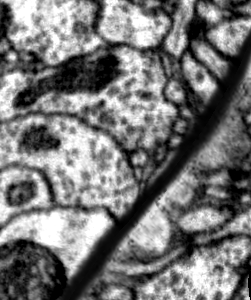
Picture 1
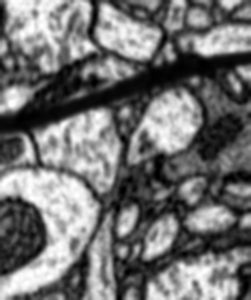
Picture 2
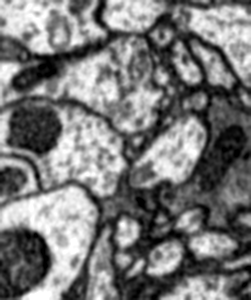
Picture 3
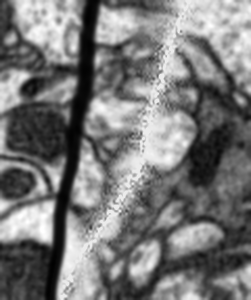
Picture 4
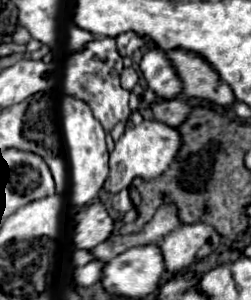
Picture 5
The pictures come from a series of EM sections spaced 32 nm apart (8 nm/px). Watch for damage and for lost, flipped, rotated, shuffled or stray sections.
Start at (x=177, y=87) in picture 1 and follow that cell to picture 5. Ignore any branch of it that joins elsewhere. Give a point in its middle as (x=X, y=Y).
(x=130, y=77)

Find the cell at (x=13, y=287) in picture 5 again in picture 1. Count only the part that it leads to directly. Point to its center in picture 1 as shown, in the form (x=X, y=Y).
(x=45, y=272)

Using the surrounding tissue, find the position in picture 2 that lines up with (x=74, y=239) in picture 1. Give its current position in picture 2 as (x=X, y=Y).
(x=56, y=200)

